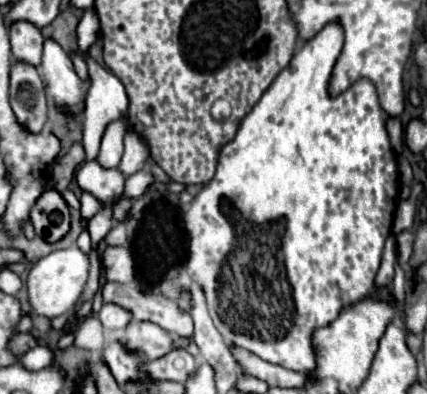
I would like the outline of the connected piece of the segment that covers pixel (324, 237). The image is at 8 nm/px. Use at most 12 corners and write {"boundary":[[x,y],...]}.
{"boundary":[[308,39],[184,213],[216,329],[314,371],[374,289],[398,163]]}

